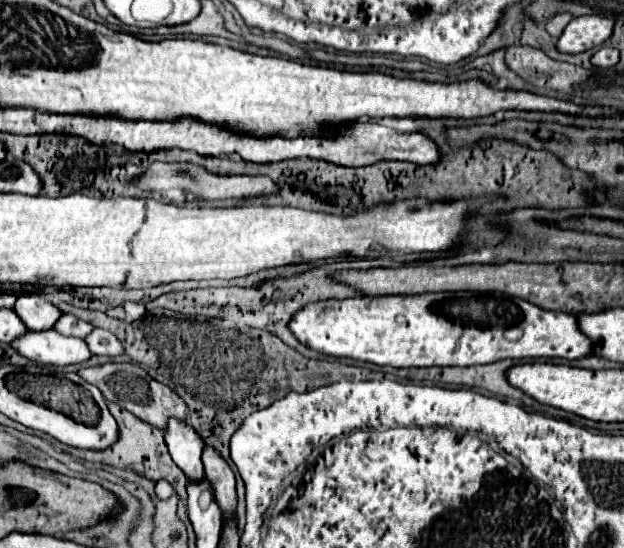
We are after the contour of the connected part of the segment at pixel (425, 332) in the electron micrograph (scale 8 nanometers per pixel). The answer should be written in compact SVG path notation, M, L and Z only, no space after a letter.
M426 292L422 296L360 296L344 300L308 302L294 312L290 332L296 340L320 354L352 358L378 366L474 366L502 358L566 358L576 360L590 354L592 342L578 332L576 316L542 310L522 298L494 292Z

